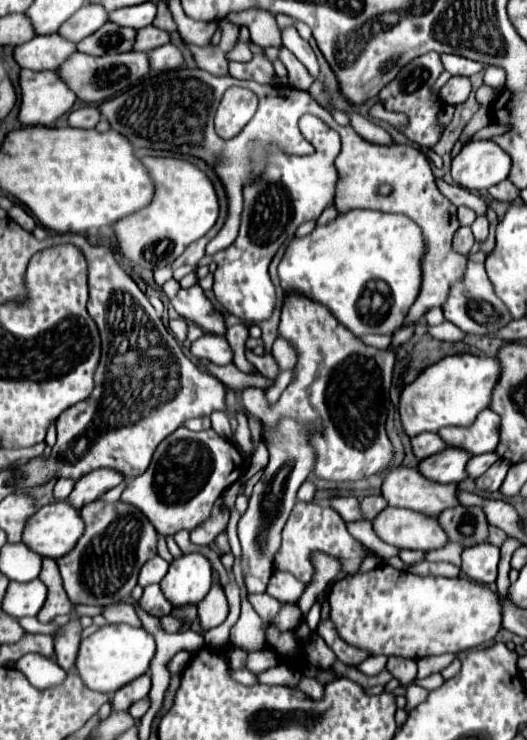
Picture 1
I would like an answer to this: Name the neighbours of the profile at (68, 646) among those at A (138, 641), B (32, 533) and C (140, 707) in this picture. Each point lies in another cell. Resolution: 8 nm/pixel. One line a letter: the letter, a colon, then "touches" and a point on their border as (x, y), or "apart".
A: touches (78, 655)
B: apart
C: apart

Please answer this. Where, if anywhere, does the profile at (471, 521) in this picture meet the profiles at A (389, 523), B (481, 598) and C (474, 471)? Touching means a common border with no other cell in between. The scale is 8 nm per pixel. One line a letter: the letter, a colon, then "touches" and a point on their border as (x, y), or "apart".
A: touches (443, 529)
B: apart
C: apart

